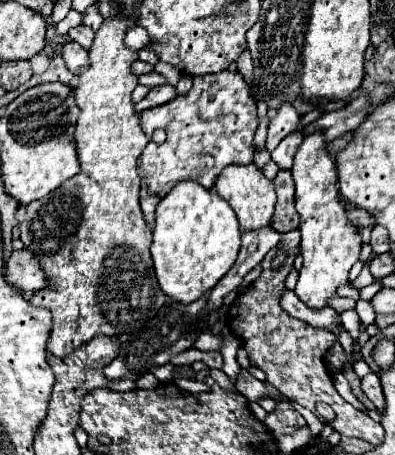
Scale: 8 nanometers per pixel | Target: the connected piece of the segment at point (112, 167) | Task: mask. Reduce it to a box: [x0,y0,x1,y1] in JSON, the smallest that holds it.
[20,16,166,358]

